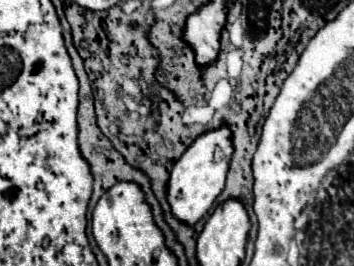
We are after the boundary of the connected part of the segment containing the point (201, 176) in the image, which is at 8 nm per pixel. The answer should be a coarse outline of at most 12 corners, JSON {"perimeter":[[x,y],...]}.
{"perimeter":[[226,124],[200,134],[172,168],[168,202],[196,224],[224,190]]}

